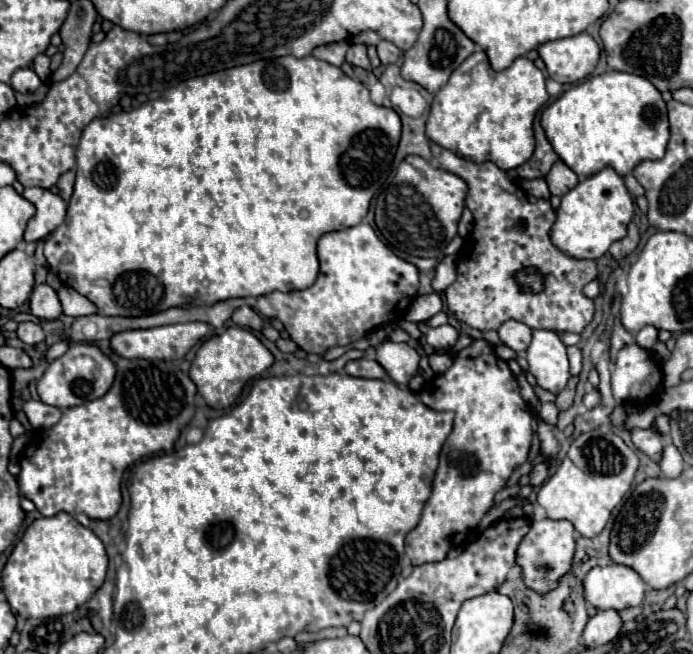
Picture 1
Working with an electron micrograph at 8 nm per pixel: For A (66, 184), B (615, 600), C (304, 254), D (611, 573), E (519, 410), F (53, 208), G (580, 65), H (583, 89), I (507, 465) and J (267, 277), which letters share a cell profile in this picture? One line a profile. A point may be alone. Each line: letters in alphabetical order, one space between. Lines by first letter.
A
B D
C J
E I
F
G
H

